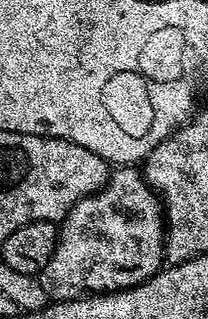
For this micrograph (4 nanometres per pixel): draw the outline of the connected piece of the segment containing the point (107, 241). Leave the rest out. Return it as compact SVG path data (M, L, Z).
M117 167L94 195L82 198L59 221L56 249L39 273L49 301L138 286L165 267L165 235L160 197L135 167Z

